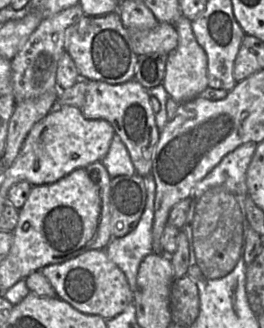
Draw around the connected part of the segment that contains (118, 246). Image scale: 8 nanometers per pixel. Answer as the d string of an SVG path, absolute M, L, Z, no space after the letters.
M151 173L144 177L144 182L147 200L138 225L127 235L112 238L104 249L109 259L123 271L133 292L136 290L140 263L147 255L154 252L152 227L156 184Z

